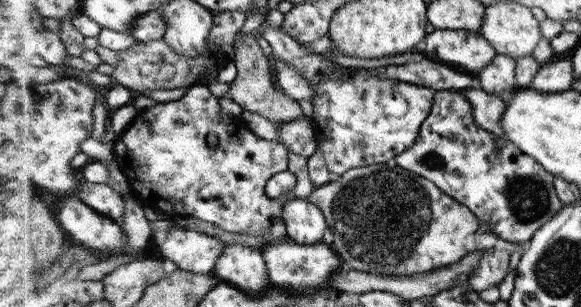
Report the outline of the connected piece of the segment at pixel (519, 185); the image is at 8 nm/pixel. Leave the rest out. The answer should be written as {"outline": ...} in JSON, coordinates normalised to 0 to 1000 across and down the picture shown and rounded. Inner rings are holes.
{"outline":[[[754,293],[747,300],[749,339],[744,375],[737,371],[737,401],[730,401],[730,427],[723,427],[723,466],[709,479],[709,492],[695,492],[695,505],[680,511],[682,534],[699,560],[716,560],[733,583],[744,586],[757,619],[780,648],[811,681],[826,726],[840,726],[843,752],[857,775],[905,801],[928,749],[947,713],[955,710],[969,684],[969,655],[955,619],[955,577],[950,560],[919,515],[895,489],[880,456],[866,453],[835,427],[818,401],[816,355],[792,296]]]}

